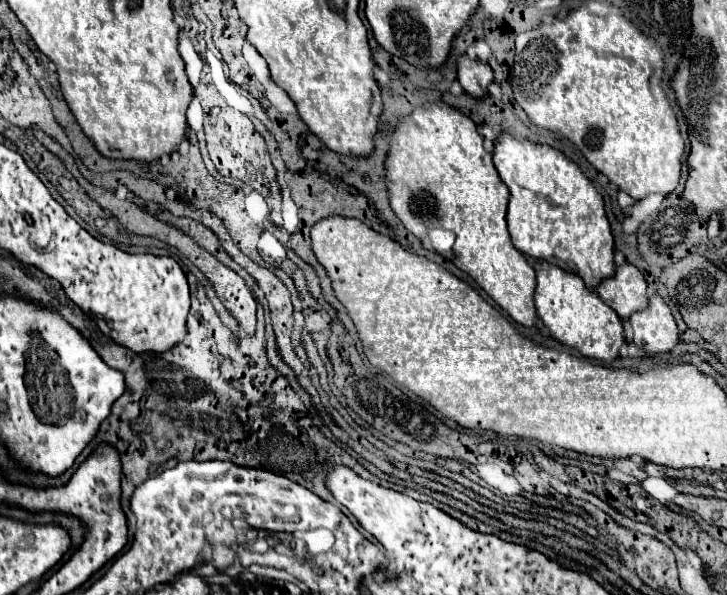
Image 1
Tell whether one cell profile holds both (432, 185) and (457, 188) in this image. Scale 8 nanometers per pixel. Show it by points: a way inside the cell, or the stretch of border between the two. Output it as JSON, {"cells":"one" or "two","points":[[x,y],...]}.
{"cells":"one","points":[[445,190]]}

